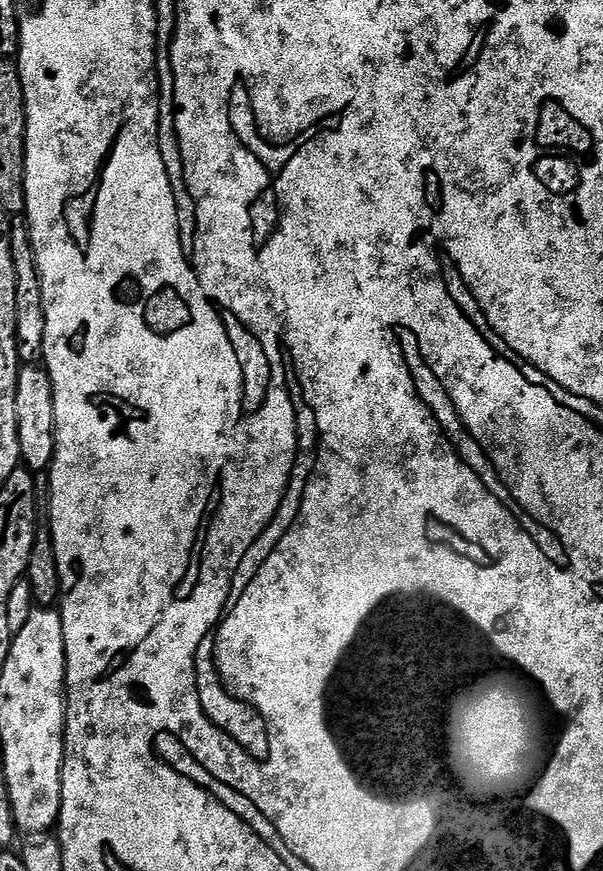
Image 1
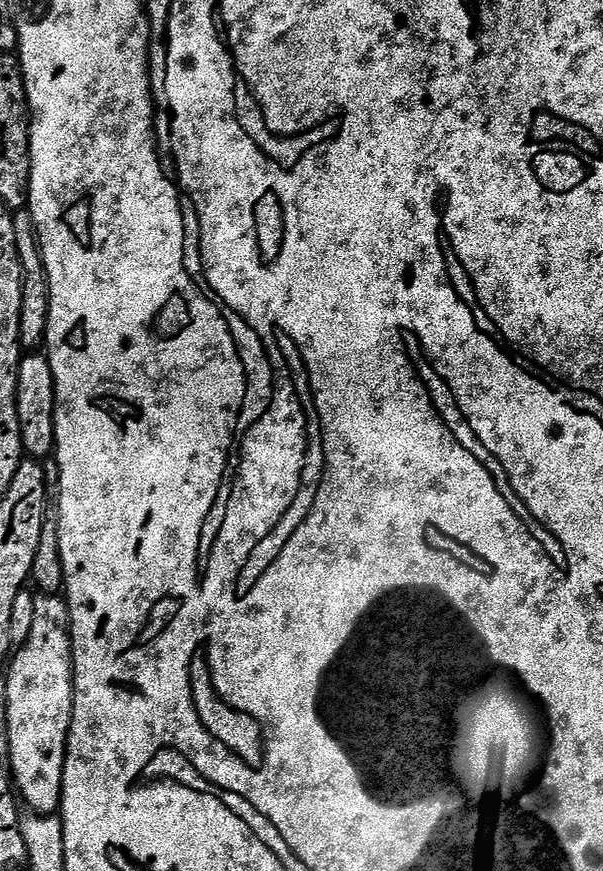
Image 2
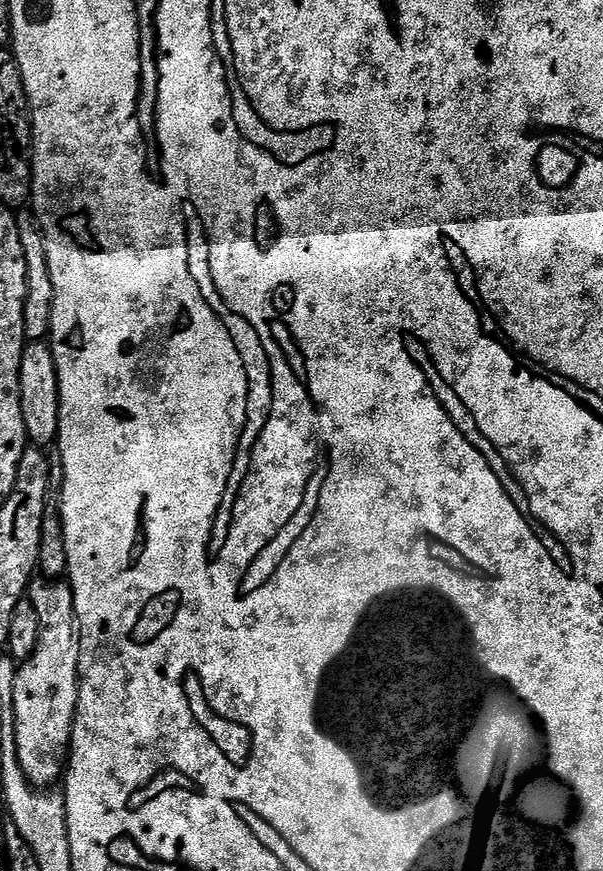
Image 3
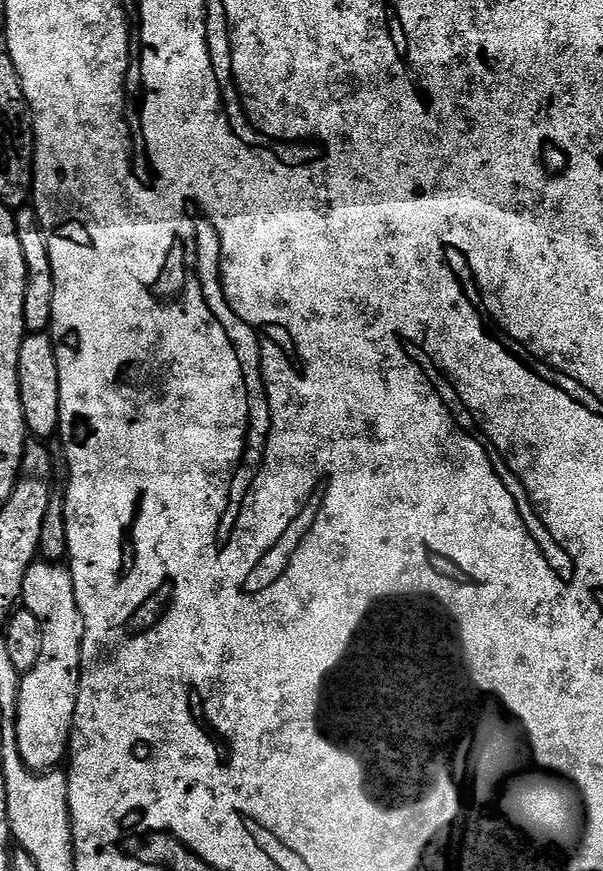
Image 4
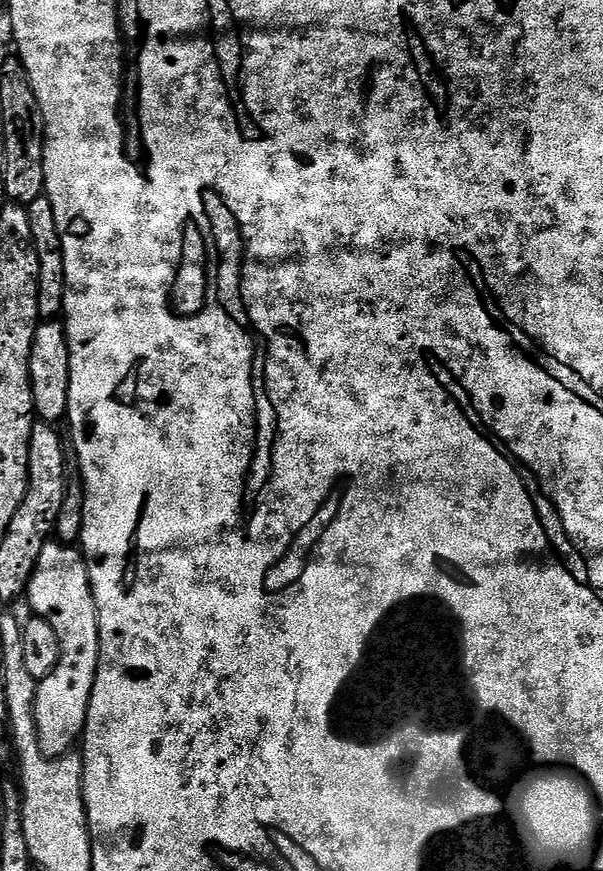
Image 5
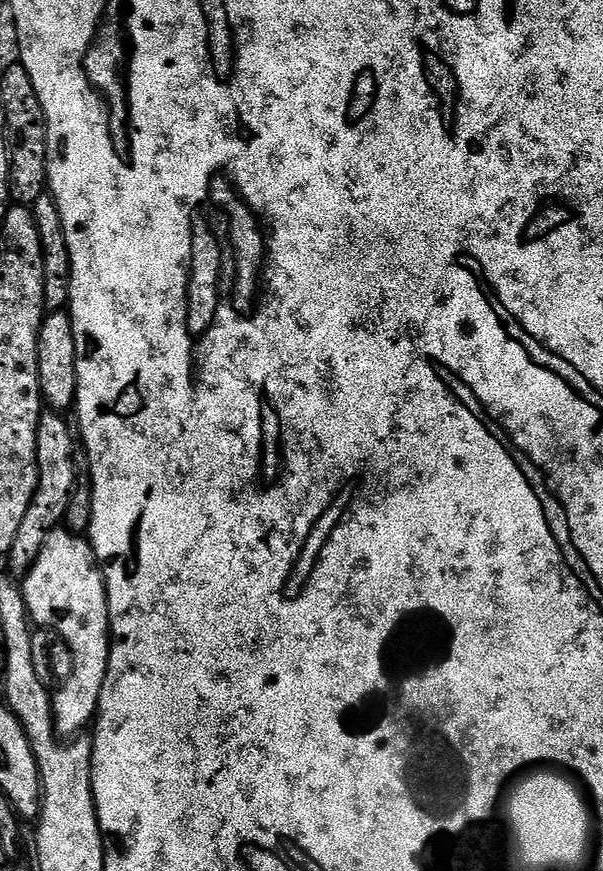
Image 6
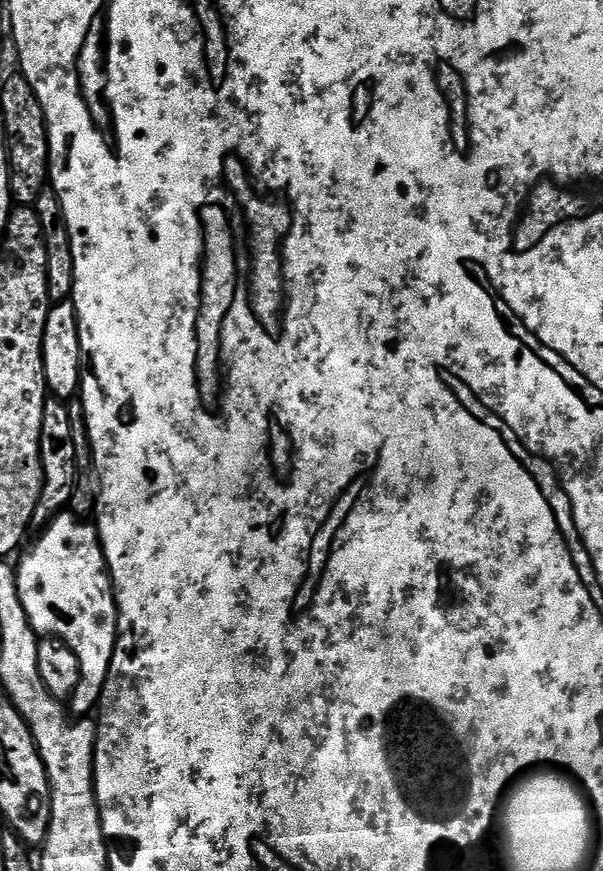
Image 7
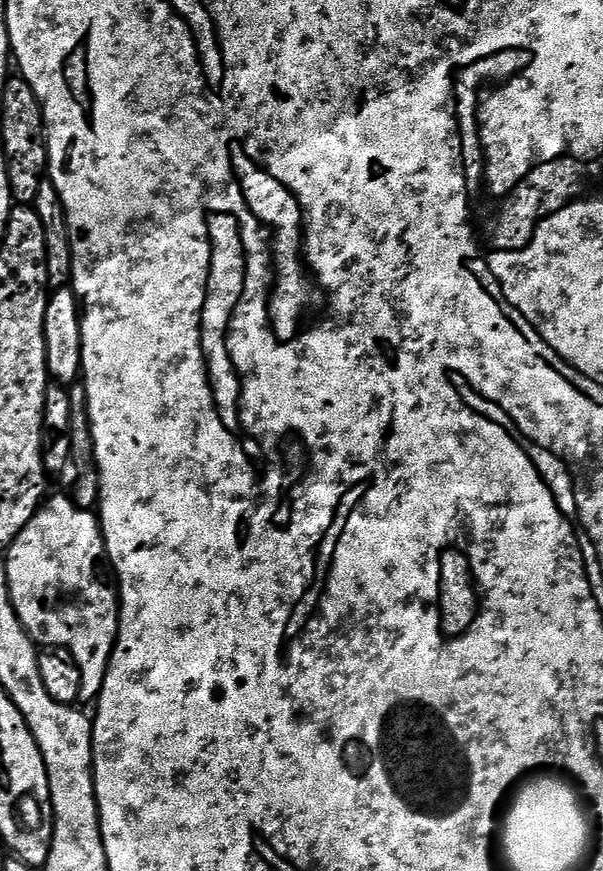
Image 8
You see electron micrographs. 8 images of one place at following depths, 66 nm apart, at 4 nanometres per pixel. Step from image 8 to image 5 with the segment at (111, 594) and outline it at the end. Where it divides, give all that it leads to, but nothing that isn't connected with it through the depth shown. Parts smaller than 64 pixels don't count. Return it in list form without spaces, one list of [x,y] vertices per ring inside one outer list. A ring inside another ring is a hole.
[[[64,542],[45,544],[28,580],[27,600],[35,615],[41,616],[46,622],[50,622],[50,626],[54,626],[54,634],[58,634],[60,643],[58,666],[54,666],[52,673],[36,686],[34,714],[38,742],[47,756],[67,756],[73,751],[72,743],[75,740],[77,743],[84,735],[88,703],[94,690],[94,678],[100,657],[98,614],[83,551]]]

